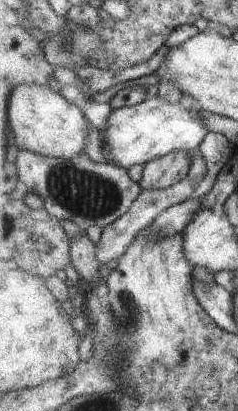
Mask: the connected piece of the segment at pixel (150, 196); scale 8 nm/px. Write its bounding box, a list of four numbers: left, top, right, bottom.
[96,177,198,264]

